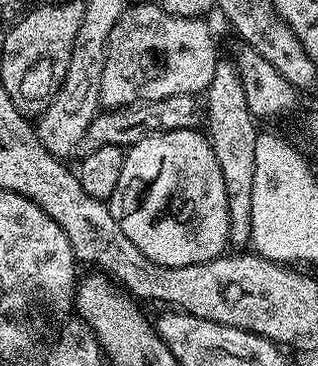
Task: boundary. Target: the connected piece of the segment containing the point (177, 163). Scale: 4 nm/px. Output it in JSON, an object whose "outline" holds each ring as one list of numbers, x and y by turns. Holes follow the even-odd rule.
{"outline":[[179,129,152,133,125,152,122,163,122,183,107,202,118,227,126,231,126,239,154,263,166,267,186,267,188,264,212,261,221,256,228,245,228,196,222,183,222,167,214,159,207,136,196,129],[130,181,156,181,156,185,128,185]]}

